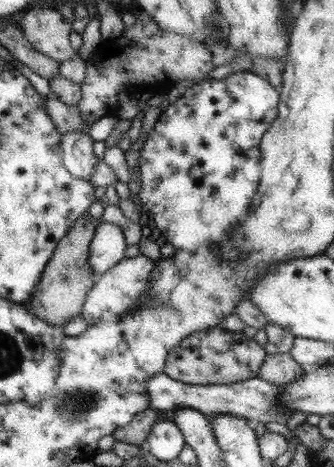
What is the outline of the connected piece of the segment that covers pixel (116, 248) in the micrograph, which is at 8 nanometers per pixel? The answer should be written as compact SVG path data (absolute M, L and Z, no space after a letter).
M101 220L90 244L88 263L94 276L98 277L116 266L126 256L128 239L120 225Z

